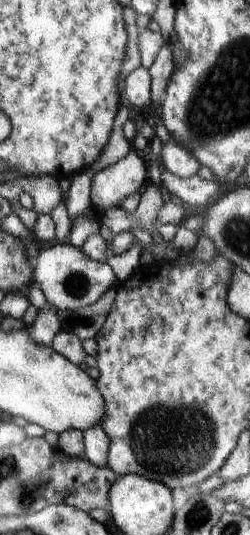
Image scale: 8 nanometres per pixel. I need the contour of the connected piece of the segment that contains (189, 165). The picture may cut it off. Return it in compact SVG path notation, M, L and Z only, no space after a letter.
M172 138L162 145L159 162L162 169L169 171L178 179L186 179L199 172L200 162Z

